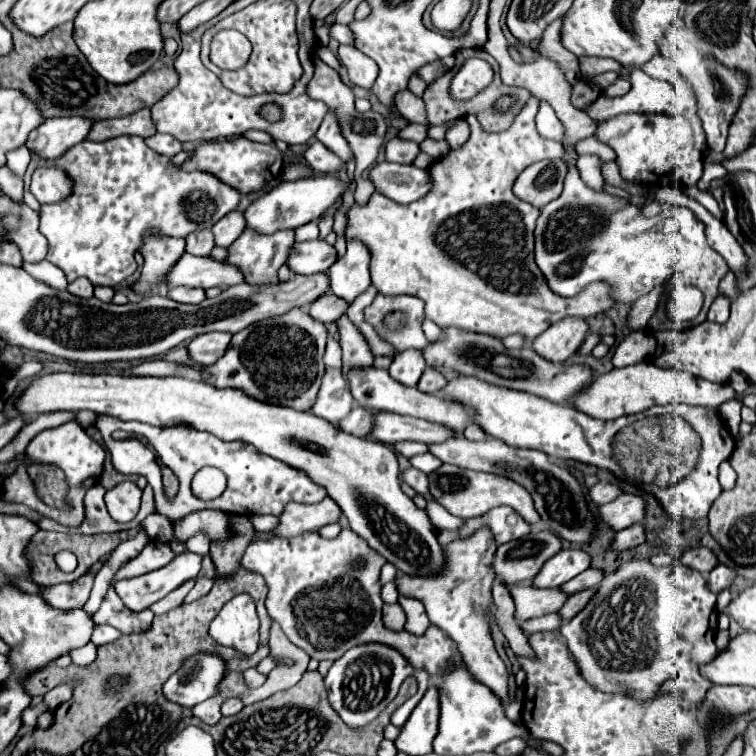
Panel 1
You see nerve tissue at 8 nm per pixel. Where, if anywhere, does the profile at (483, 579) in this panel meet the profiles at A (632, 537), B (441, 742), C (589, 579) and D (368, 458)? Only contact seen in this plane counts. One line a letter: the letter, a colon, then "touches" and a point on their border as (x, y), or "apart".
A: apart
B: touches (483, 683)
C: apart
D: touches (424, 574)

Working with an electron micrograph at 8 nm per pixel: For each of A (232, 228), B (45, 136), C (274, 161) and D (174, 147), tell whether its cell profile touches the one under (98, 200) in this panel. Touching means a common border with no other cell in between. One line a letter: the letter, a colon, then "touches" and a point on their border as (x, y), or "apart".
A: touches (222, 216)
B: touches (65, 151)
C: touches (214, 175)
D: touches (154, 150)

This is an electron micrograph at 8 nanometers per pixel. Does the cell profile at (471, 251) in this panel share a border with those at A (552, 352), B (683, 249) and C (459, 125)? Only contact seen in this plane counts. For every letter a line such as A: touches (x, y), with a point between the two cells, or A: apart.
A: touches (557, 321)
B: touches (545, 279)
C: touches (467, 137)

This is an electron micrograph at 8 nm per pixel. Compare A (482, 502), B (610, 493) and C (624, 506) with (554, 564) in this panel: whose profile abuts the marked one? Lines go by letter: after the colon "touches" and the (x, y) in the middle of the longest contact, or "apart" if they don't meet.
A: apart
B: apart
C: apart

